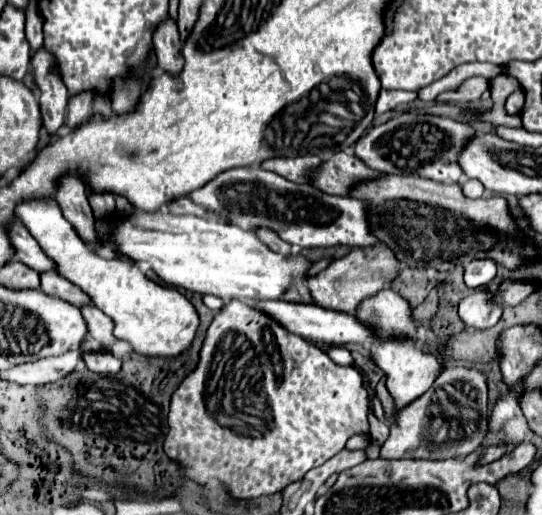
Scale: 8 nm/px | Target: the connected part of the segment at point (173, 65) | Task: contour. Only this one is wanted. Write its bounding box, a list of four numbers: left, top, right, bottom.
[154,18,184,76]

